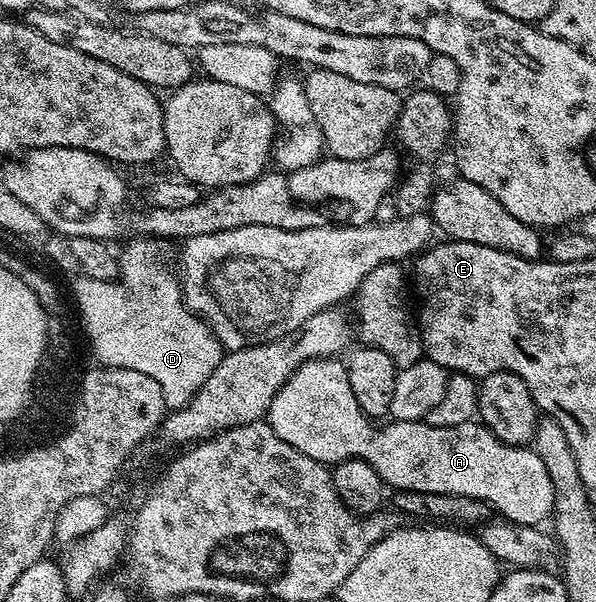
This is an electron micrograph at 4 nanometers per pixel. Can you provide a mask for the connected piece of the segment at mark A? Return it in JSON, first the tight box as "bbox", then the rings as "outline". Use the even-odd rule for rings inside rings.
{"bbox":[268,357,552,525],"outline":[[[334,357],[306,360],[276,393],[268,412],[268,422],[276,437],[288,441],[288,445],[318,463],[337,465],[349,459],[364,460],[372,465],[372,469],[376,469],[383,484],[390,489],[448,496],[462,495],[486,504],[495,512],[498,510],[503,520],[523,525],[541,524],[541,519],[545,515],[547,518],[552,511],[552,481],[548,477],[548,469],[544,469],[544,461],[536,457],[534,450],[510,447],[507,443],[500,442],[478,421],[455,427],[431,427],[425,421],[390,421],[382,425],[387,427],[375,425],[351,400],[350,386],[346,384],[346,363]]]}

